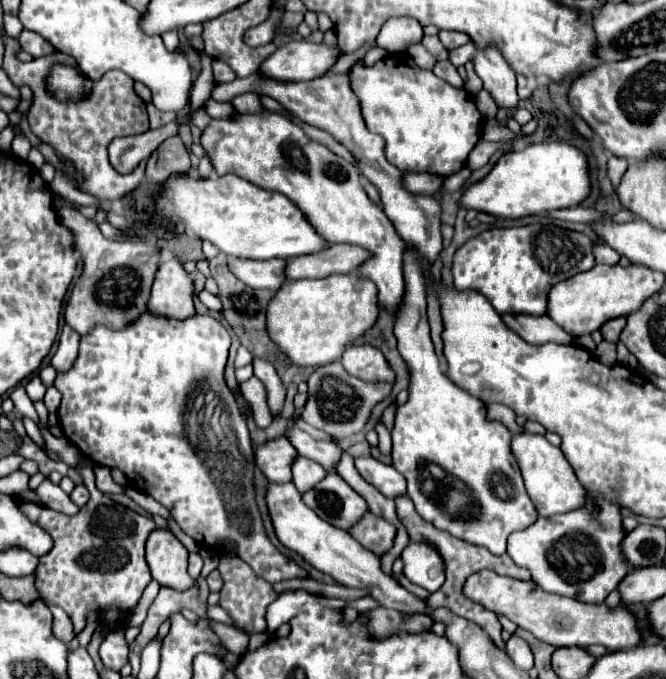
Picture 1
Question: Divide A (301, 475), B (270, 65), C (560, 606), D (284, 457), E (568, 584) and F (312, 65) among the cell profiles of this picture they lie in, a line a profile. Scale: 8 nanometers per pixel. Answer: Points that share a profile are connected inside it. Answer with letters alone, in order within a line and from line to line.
A
B F
C
D
E

